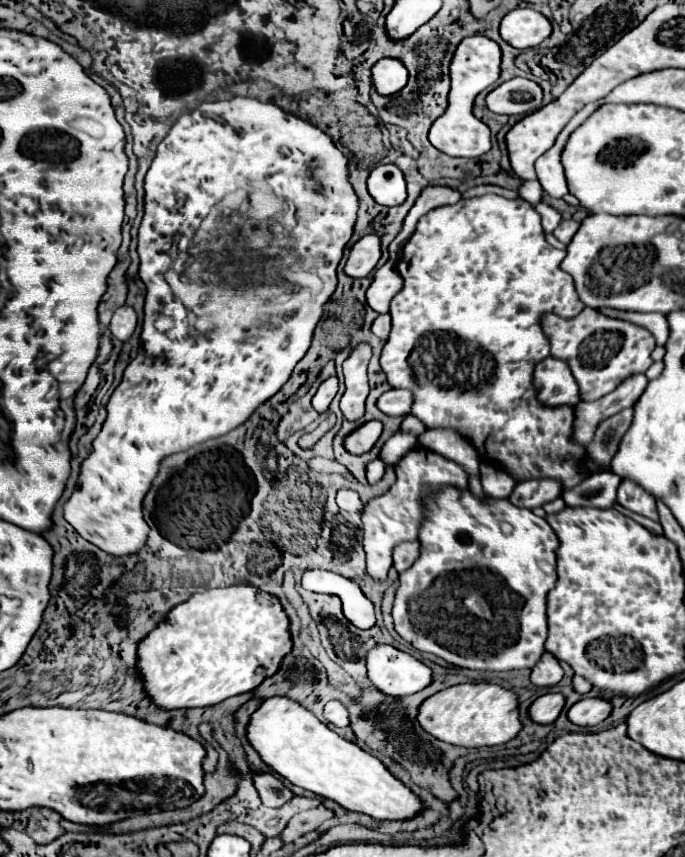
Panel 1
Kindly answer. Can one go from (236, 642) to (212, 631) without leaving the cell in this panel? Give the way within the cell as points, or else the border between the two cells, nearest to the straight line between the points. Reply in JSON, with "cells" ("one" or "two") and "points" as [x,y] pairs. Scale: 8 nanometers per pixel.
{"cells":"one","points":[[222,640]]}

